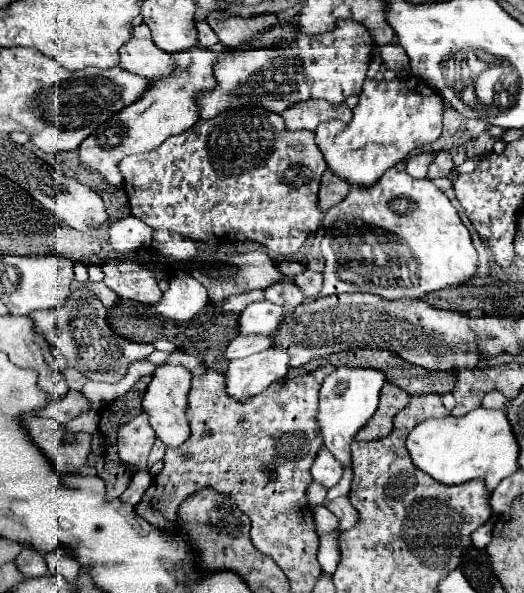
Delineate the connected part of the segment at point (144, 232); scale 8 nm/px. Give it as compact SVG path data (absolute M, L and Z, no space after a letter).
M128 216L110 226L110 244L116 252L136 252L152 244L152 228L140 218Z

